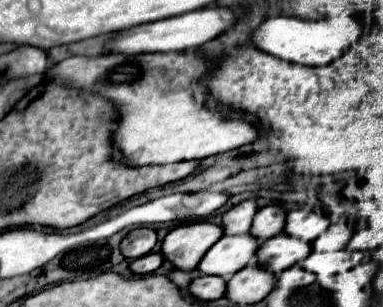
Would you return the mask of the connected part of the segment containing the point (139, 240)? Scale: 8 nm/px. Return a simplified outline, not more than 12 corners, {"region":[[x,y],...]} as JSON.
{"region":[[149,227],[129,231],[121,241],[127,259],[153,251],[157,233]]}

